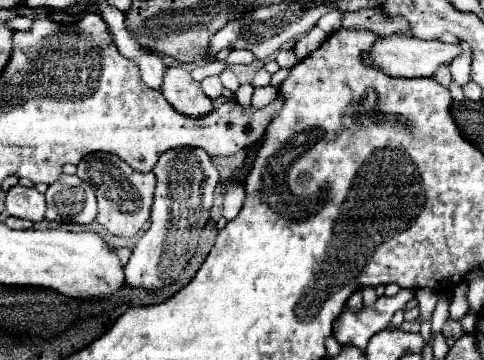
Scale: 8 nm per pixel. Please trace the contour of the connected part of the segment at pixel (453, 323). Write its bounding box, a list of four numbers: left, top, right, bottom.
[442,317,467,341]

